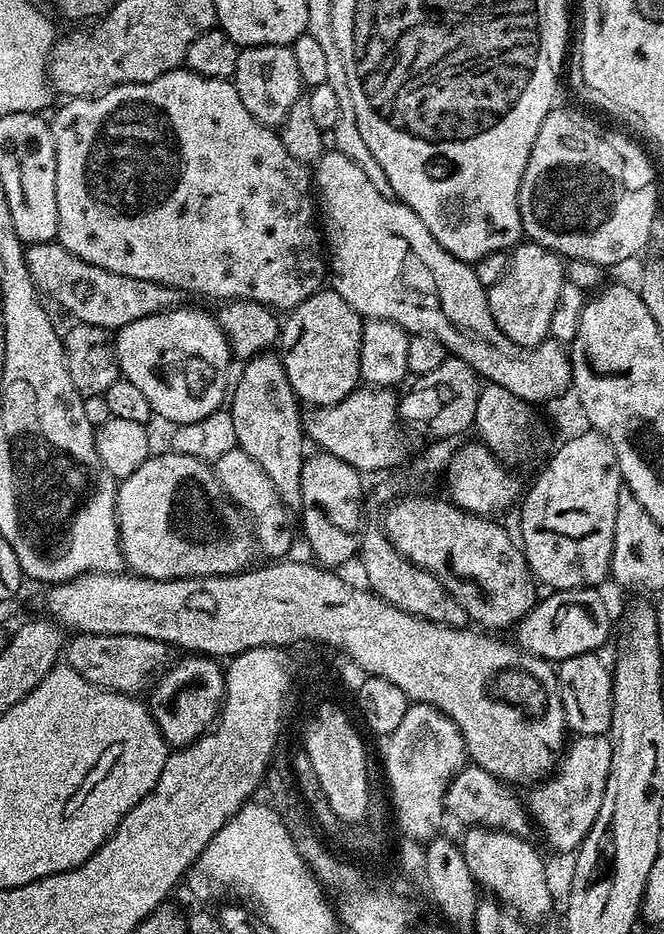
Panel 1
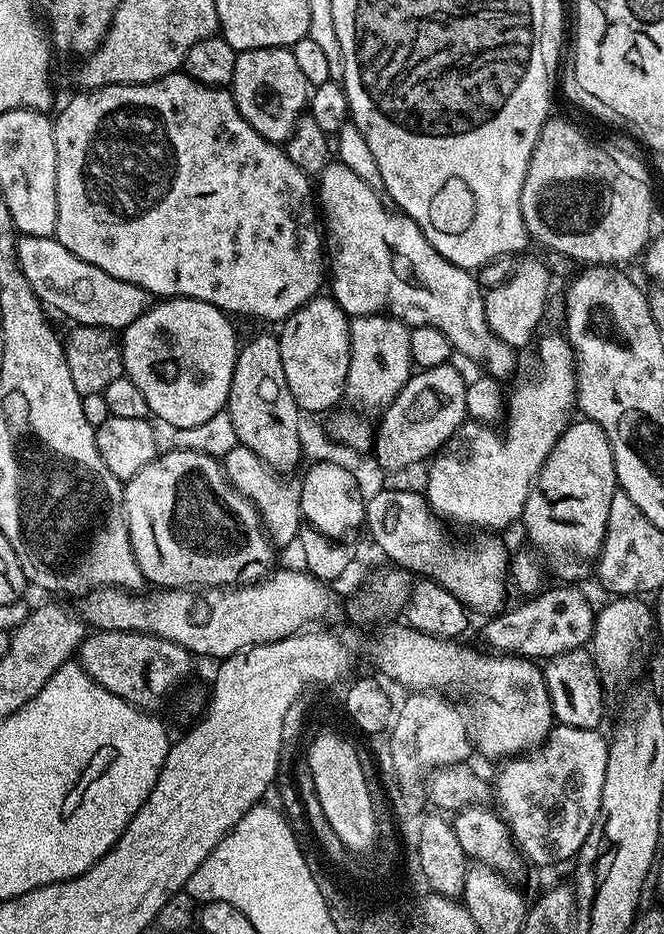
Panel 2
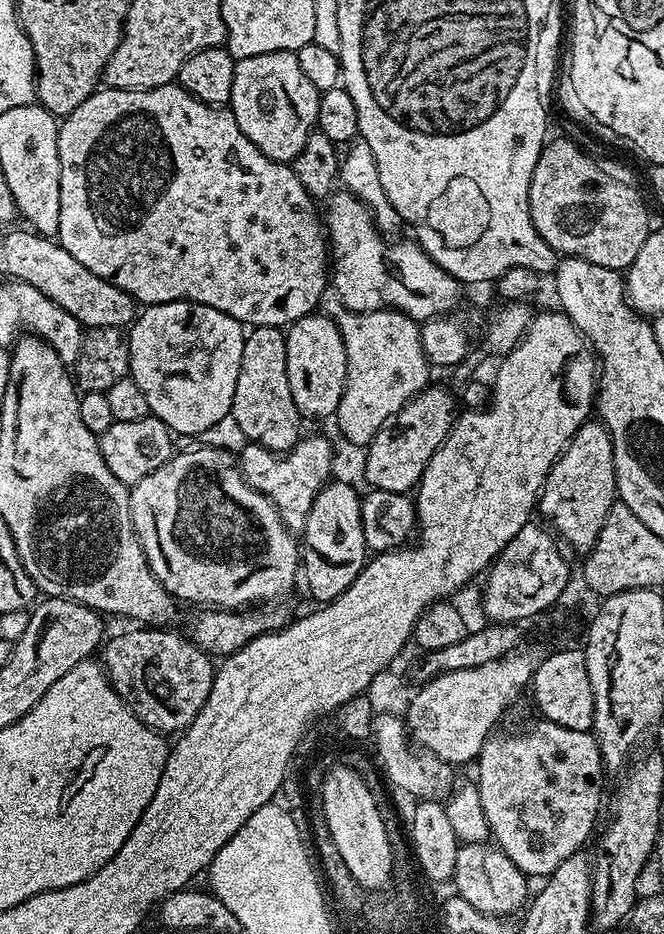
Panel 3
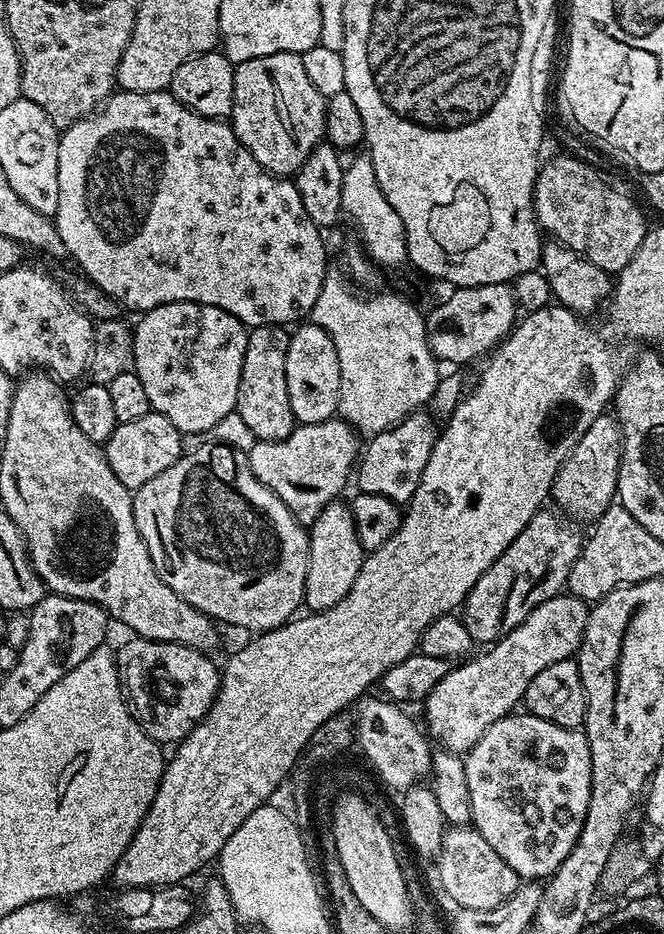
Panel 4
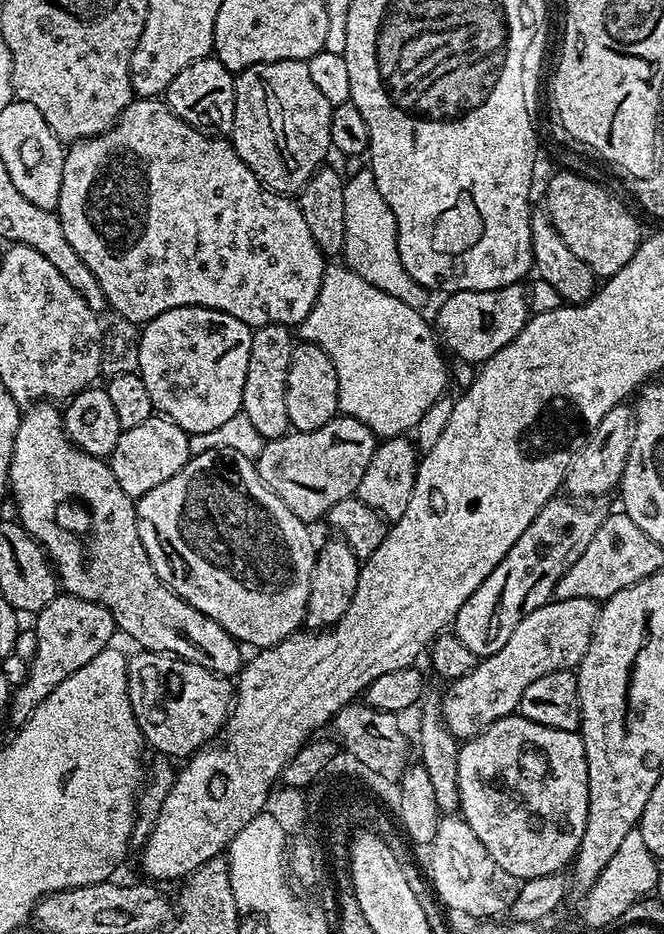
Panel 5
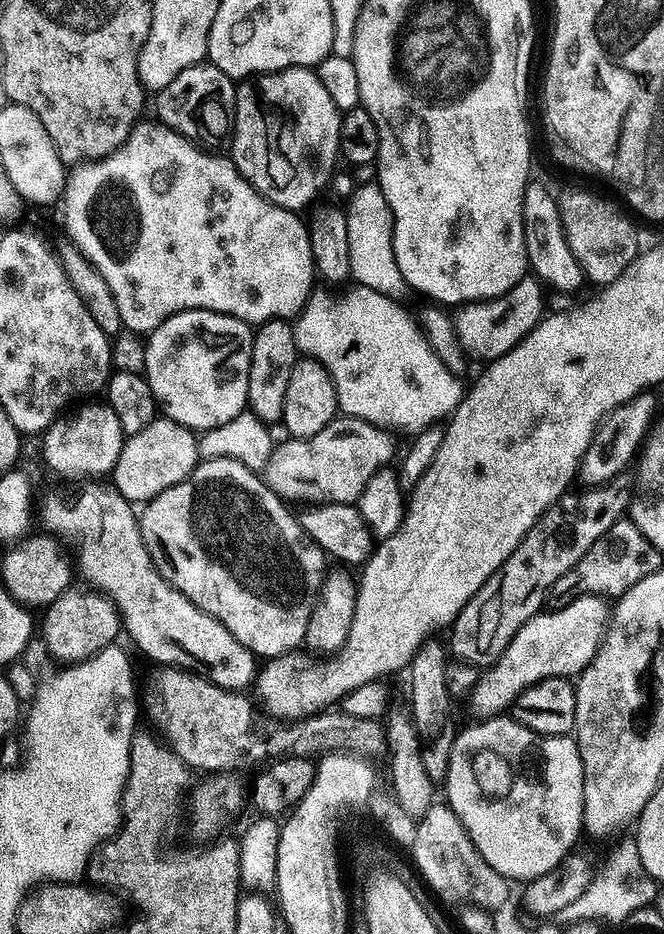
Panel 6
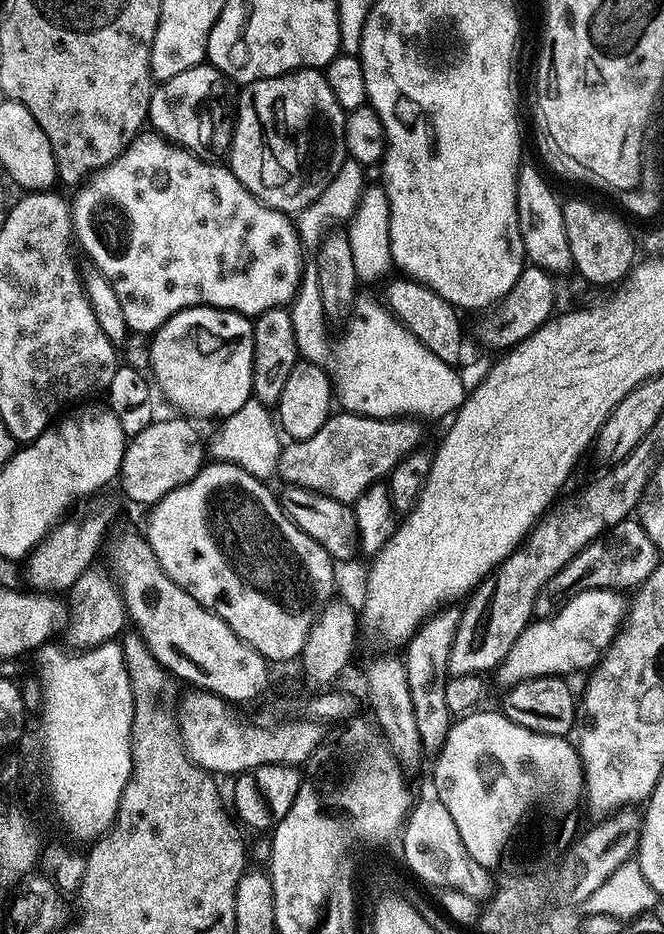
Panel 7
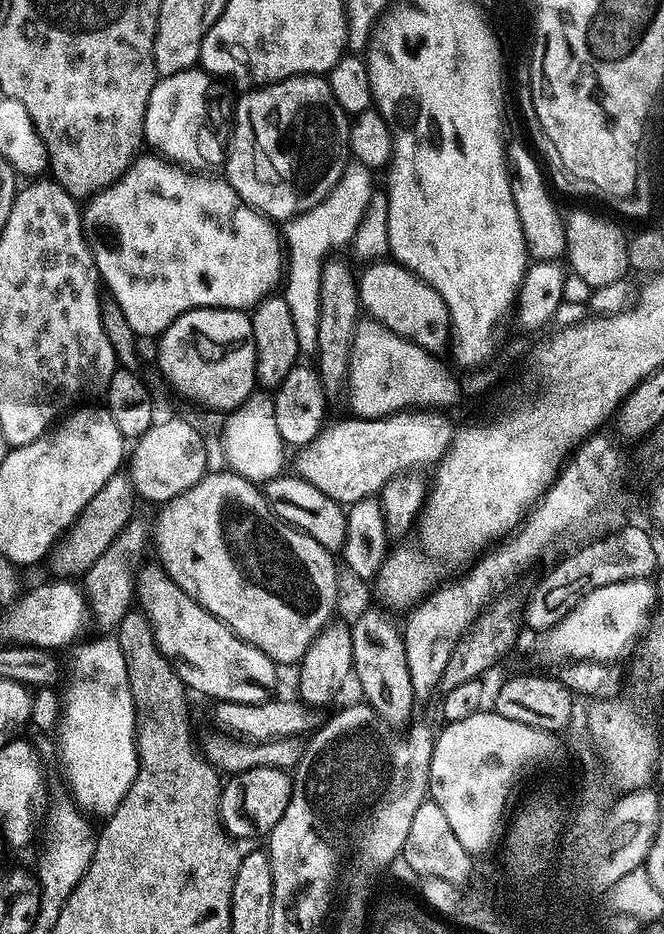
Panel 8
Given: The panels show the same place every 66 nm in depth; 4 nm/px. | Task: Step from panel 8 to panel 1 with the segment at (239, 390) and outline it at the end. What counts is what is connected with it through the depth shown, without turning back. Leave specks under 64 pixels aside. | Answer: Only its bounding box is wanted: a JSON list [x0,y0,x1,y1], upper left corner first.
[114,306,230,425]

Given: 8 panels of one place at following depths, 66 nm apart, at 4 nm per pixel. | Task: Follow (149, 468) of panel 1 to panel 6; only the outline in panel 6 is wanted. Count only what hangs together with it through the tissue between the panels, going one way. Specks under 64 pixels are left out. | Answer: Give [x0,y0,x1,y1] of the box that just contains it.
[139,458,326,658]

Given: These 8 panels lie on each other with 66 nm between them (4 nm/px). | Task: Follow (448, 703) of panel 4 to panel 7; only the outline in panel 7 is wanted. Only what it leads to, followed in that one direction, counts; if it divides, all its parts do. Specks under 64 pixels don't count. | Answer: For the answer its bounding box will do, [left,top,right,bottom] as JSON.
[494,589,626,689]

